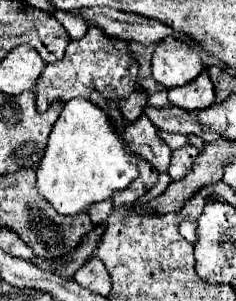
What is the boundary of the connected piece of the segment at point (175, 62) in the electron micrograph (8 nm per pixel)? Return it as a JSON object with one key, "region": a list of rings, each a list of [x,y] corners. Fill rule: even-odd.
{"region":[[[164,38],[152,54],[152,78],[164,88],[182,86],[202,72],[204,64],[196,50],[178,38]]]}

